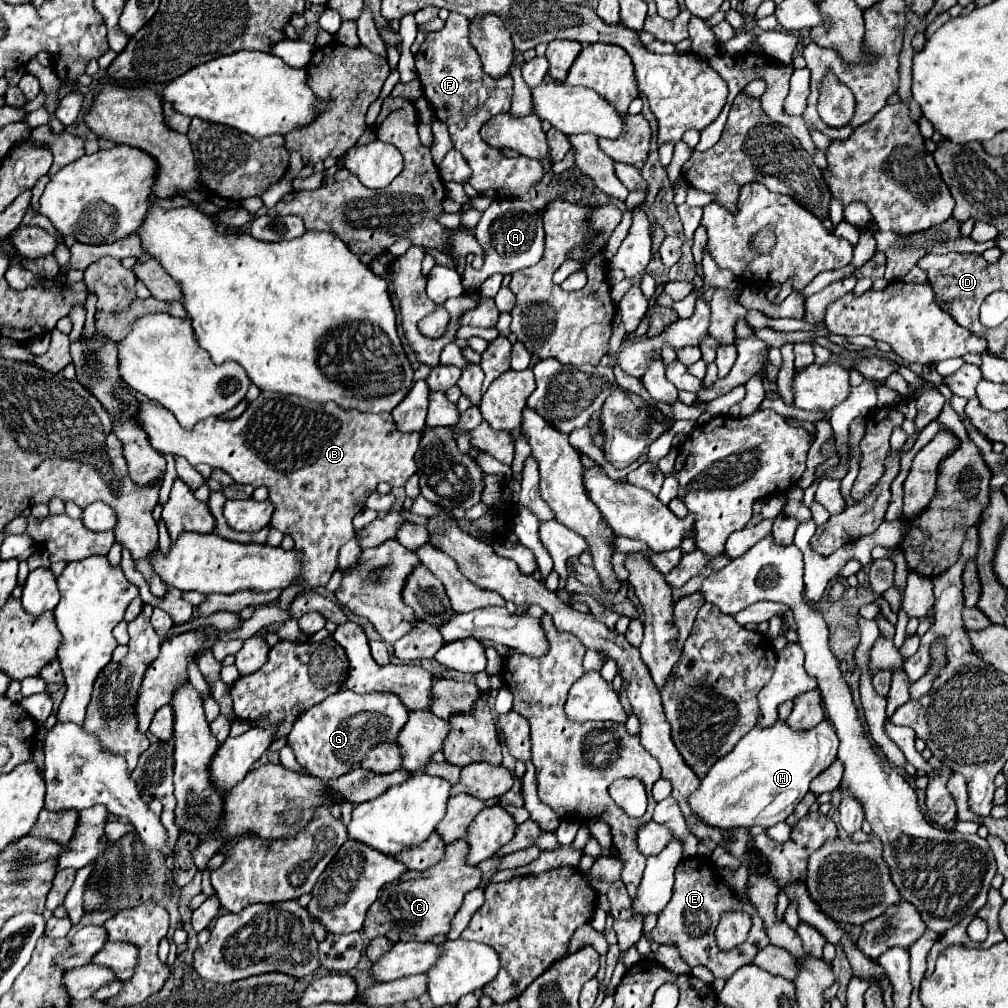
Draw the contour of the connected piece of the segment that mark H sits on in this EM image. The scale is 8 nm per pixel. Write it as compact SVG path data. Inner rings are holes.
M784 720L768 728L756 724L728 756L716 760L700 788L690 796L690 808L702 822L720 830L738 826L770 828L794 812L810 782L836 760L838 747L838 736L828 720L812 730L794 730Z

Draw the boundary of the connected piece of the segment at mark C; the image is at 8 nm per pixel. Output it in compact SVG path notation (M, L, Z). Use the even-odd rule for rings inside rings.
M456 840L446 846L446 856L436 866L424 872L408 870L398 880L386 884L380 890L376 902L368 908L364 922L364 936L372 940L374 936L386 934L388 930L398 932L400 942L408 940L424 942L436 936L446 936L450 932L450 922L464 900L464 894L478 888L482 882L482 870L478 866L470 866L466 862L466 856L468 856L468 842Z

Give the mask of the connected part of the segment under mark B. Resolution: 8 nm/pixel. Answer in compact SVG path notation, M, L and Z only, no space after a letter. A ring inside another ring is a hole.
M258 396L248 408L246 412L238 418L238 420L220 420L220 418L206 418L202 420L200 424L194 426L194 430L184 430L176 418L172 416L172 412L168 412L166 408L158 408L158 406L152 406L152 404L140 404L140 422L144 424L144 430L148 432L150 436L150 444L152 448L160 450L162 454L178 454L178 456L184 456L192 466L198 466L198 464L208 464L212 468L222 468L224 472L228 472L234 482L238 484L250 484L254 488L260 488L260 486L266 486L268 488L268 500L272 502L274 506L274 514L272 514L272 528L280 530L282 534L290 534L294 538L294 546L298 550L304 552L302 556L302 562L304 562L304 574L300 578L298 584L294 584L292 588L288 588L284 594L280 594L280 606L282 608L288 608L288 604L294 600L294 596L302 590L308 590L308 588L318 588L318 586L326 586L330 576L338 570L338 552L340 548L354 536L354 526L352 526L352 518L364 510L364 502L366 498L376 490L376 486L380 482L388 482L390 486L404 486L406 480L416 474L416 462L414 462L414 456L418 452L418 444L420 444L420 432L400 432L396 428L396 422L392 420L392 414L390 412L380 412L380 414L368 414L368 412L348 412L348 410L342 410L338 408L336 404L316 404L316 402L308 402L308 400L302 400L302 398L284 398L284 396L274 396L274 398L266 398L266 396Z

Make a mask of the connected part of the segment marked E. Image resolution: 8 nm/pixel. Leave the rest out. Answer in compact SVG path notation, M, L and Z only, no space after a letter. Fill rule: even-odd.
M700 856L684 858L676 868L676 882L674 882L672 898L666 904L664 912L660 912L658 922L656 922L654 930L650 932L650 940L660 942L660 944L676 944L680 950L680 956L684 958L684 962L688 966L704 964L716 978L726 980L740 966L744 966L746 962L752 962L756 952L760 952L762 948L766 948L770 944L768 934L764 932L764 922L760 920L760 916L756 916L756 908L752 908L754 912L750 908L752 908L752 904L748 900L740 900L724 884L718 870L714 868L714 864L708 858L700 858ZM726 910L744 910L744 912L752 914L752 920L756 924L756 926L752 926L746 942L736 946L730 952L718 950L716 940L714 940L714 928L720 920L720 914Z

